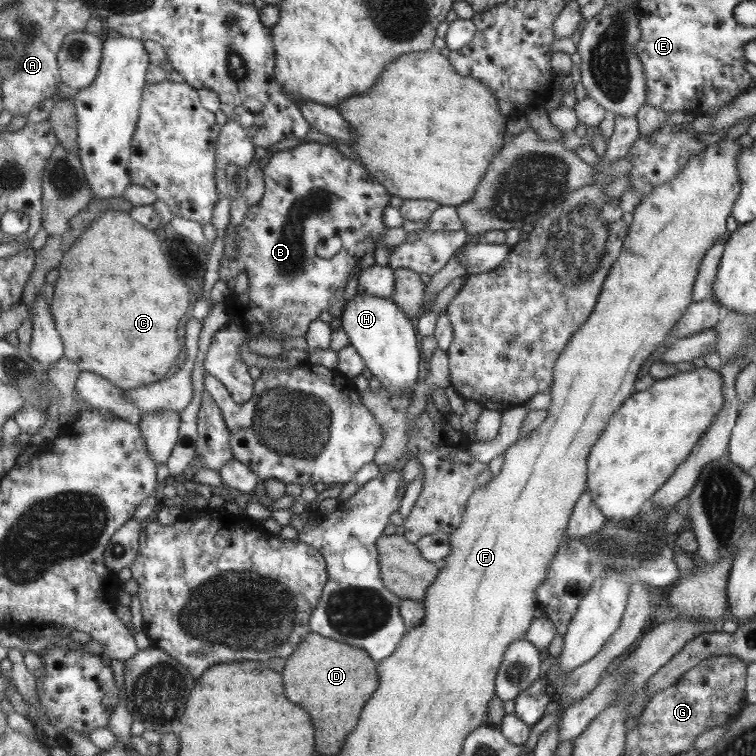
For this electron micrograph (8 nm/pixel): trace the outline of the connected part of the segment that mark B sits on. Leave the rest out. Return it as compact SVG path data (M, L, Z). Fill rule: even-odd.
M317 141L301 143L292 148L286 148L276 152L267 152L261 169L264 180L263 197L254 206L248 206L244 219L241 221L241 224L236 226L236 233L233 239L233 242L235 242L235 252L237 252L236 256L233 259L222 256L219 260L217 270L219 280L223 280L225 283L229 282L231 278L235 278L239 272L245 271L248 284L245 296L247 296L247 300L251 300L251 304L249 304L249 302L236 300L239 294L234 293L231 294L231 299L224 302L225 314L228 315L228 321L211 337L210 345L207 348L205 359L202 363L204 372L207 374L211 373L217 380L221 381L221 385L225 387L235 404L244 404L245 401L253 396L252 385L254 380L249 376L247 368L245 368L245 364L240 358L240 346L247 342L247 336L255 336L255 334L257 334L257 322L259 322L259 334L261 334L261 336L273 338L273 332L275 332L275 334L279 334L279 336L297 338L297 336L304 337L306 335L309 324L315 319L318 319L321 312L328 312L332 317L339 317L344 308L343 289L345 288L345 284L347 284L347 280L350 279L350 274L352 274L354 266L358 264L358 260L360 260L366 252L370 252L372 248L377 247L376 244L378 244L380 236L385 232L386 226L381 219L381 214L383 214L383 208L389 204L390 199L390 195L387 189L384 188L384 185L377 181L375 177L371 176L359 161L345 157L343 153L337 151L335 146L322 144ZM333 236L337 236L337 238L341 240L341 248L339 251L328 259L317 256L315 246L327 240L327 238L333 238Z

